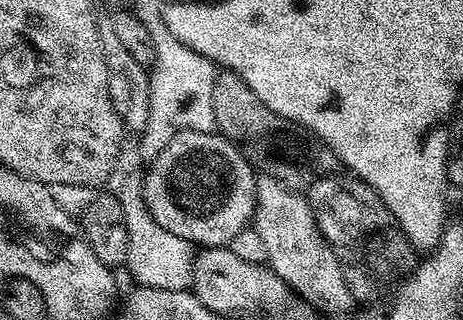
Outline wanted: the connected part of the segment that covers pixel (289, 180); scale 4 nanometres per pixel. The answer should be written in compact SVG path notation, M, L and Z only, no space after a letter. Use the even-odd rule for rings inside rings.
M217 71L214 78L214 118L215 131L235 144L263 175L278 178L282 186L307 190L315 180L331 177L337 171L338 161L330 146L274 114L274 110L270 110L270 106L266 106L266 102L262 102L262 98L258 98L258 94L238 78L238 74Z

